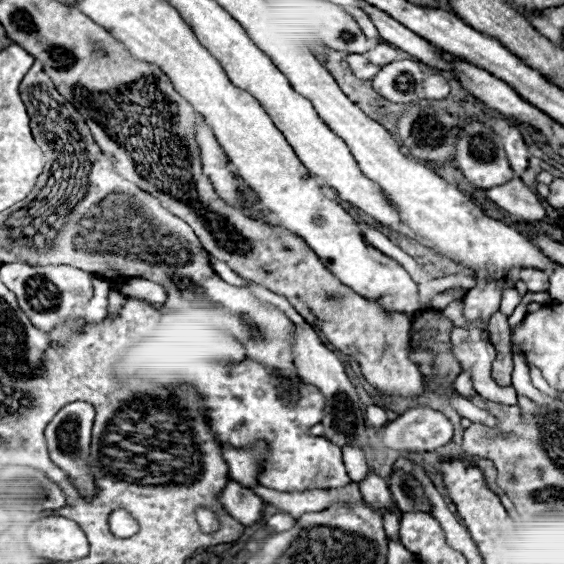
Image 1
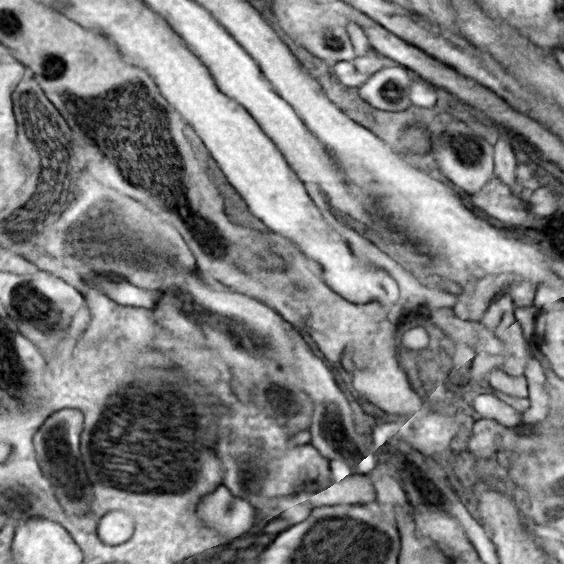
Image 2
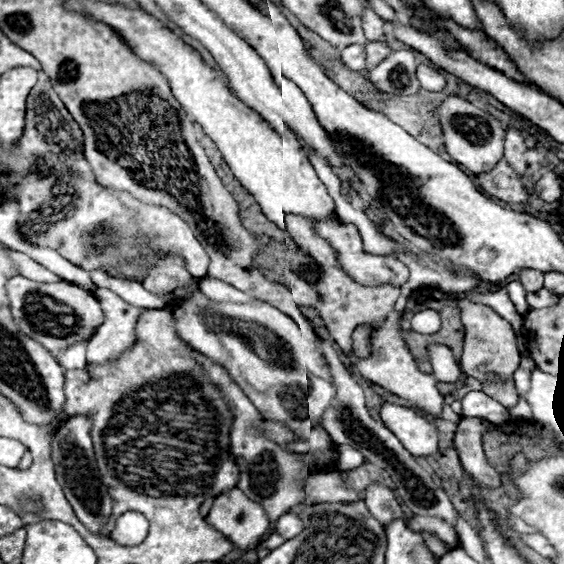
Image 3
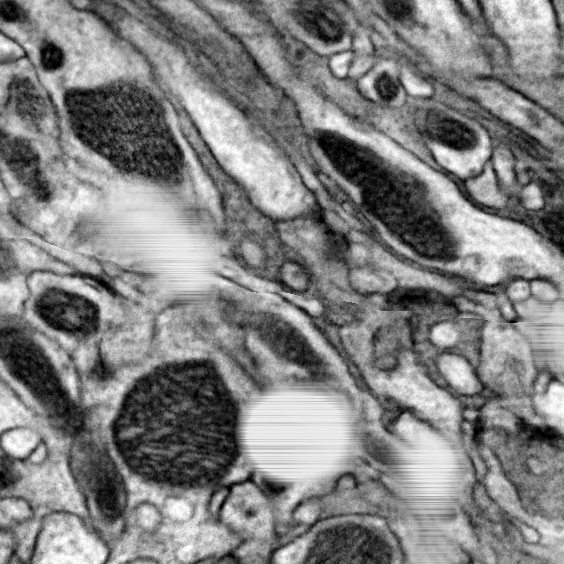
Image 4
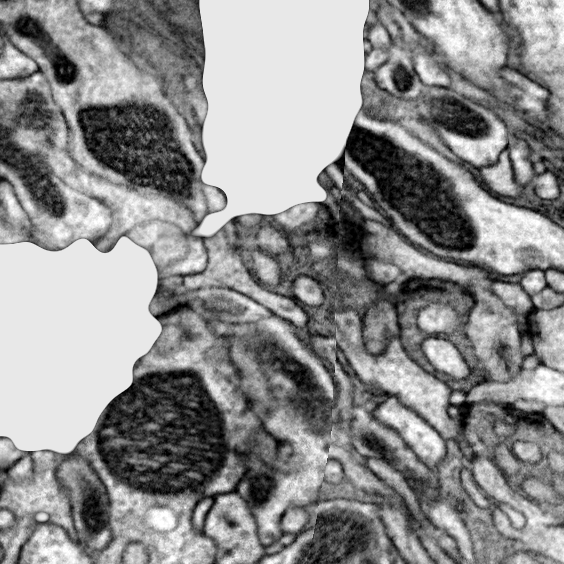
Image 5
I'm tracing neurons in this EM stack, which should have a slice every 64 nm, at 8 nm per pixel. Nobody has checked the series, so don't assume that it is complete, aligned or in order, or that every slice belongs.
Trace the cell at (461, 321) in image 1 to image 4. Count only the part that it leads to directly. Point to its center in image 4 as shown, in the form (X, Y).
(507, 353)

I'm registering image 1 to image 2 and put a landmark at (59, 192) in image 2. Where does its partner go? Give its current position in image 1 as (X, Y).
(71, 185)

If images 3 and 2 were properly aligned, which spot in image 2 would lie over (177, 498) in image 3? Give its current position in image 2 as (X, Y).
(164, 495)

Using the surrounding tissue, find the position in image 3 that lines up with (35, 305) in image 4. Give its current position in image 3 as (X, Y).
(22, 313)

